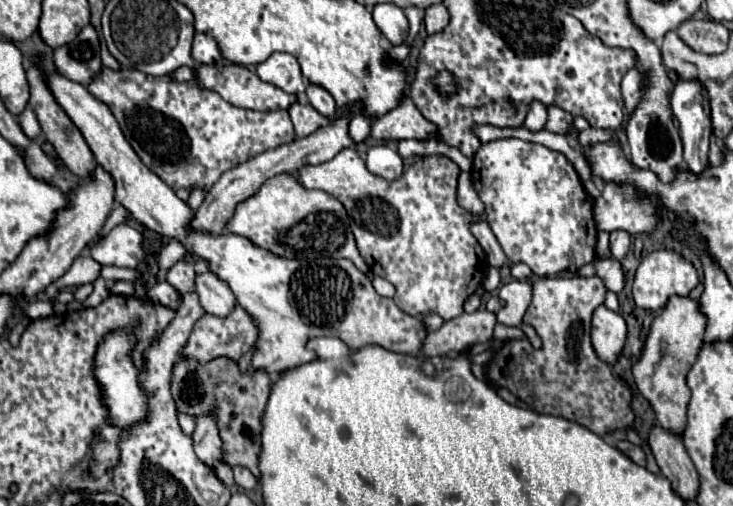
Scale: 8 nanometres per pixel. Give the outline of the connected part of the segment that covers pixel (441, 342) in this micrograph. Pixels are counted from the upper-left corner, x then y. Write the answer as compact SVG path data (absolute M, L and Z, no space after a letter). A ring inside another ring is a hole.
M478 309L474 313L462 313L456 319L444 321L438 331L432 331L422 347L422 355L446 355L448 351L466 351L476 343L484 343L492 339L492 331L496 325L496 315Z

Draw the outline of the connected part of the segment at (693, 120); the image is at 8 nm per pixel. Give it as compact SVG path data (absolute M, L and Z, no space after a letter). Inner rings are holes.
M678 81L670 97L670 109L674 117L680 121L680 137L684 145L686 169L690 169L690 173L704 173L704 169L708 167L708 145L712 135L710 105L708 105L706 91L698 81Z

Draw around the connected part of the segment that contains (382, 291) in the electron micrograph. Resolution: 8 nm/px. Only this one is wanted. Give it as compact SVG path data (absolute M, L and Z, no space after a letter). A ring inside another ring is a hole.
M372 275L371 282L374 289L380 296L387 298L394 297L395 295L394 286L390 282L386 281L384 278L378 277L377 275Z

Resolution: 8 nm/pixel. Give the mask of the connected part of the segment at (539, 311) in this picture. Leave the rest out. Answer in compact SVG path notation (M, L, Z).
M598 275L540 277L534 283L534 299L524 315L524 323L534 327L542 339L542 349L534 349L526 339L504 343L488 363L490 385L506 387L538 413L580 423L596 435L632 427L630 389L614 379L610 365L596 355L590 343L590 319L594 309L604 303L606 291Z

